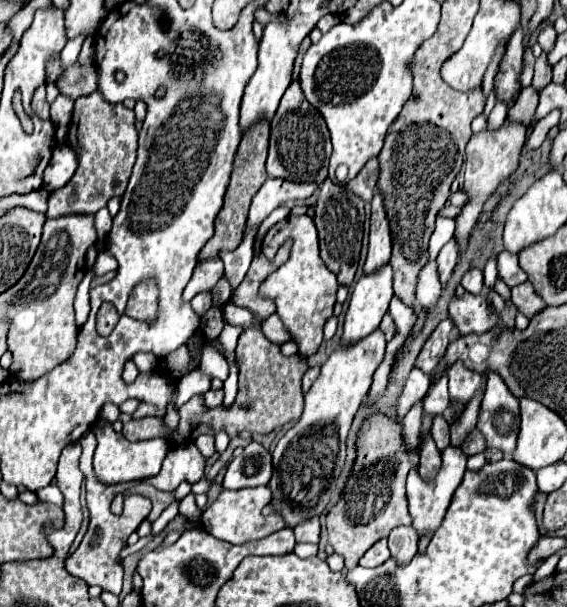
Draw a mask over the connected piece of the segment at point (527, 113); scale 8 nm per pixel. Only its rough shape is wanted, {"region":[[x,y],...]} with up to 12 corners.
{"region":[[521,89],[507,111],[509,123],[533,123],[539,93]]}

